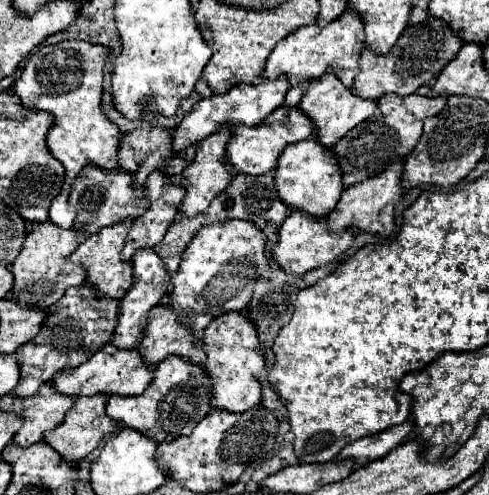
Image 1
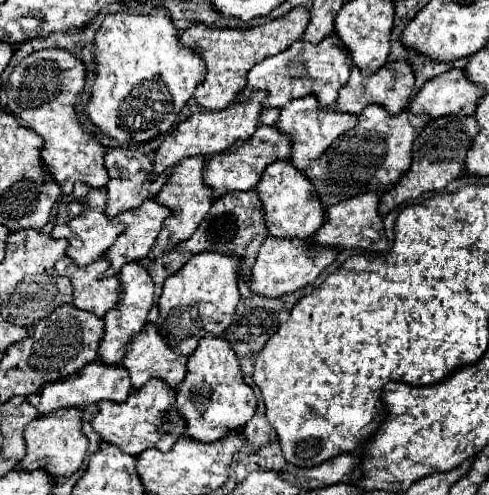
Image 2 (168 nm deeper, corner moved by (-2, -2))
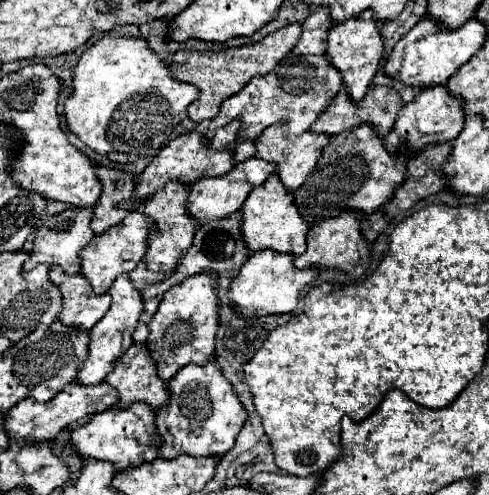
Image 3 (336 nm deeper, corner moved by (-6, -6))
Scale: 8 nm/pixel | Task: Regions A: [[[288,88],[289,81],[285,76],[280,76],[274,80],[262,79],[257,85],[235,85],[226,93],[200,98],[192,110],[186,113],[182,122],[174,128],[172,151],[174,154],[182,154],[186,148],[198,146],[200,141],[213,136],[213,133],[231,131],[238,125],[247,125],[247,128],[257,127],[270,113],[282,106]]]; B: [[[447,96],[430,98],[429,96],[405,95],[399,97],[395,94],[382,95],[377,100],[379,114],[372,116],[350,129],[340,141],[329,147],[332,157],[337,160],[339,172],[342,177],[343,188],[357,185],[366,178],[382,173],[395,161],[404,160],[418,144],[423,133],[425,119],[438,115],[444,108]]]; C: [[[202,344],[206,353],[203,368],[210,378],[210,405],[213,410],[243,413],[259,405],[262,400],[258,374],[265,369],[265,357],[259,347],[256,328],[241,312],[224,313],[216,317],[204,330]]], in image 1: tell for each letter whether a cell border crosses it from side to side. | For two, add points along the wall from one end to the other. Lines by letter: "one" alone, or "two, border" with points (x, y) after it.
A: one
B: one
C: one

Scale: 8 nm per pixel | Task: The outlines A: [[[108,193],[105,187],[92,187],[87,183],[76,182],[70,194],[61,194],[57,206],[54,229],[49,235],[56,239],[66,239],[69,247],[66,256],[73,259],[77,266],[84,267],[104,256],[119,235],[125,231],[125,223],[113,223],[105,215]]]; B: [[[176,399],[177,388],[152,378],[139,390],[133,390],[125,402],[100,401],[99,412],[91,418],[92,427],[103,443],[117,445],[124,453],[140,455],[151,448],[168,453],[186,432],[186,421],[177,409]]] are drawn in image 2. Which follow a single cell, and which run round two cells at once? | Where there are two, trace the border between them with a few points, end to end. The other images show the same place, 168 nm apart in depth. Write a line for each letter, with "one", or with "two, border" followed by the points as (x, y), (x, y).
A: one
B: one

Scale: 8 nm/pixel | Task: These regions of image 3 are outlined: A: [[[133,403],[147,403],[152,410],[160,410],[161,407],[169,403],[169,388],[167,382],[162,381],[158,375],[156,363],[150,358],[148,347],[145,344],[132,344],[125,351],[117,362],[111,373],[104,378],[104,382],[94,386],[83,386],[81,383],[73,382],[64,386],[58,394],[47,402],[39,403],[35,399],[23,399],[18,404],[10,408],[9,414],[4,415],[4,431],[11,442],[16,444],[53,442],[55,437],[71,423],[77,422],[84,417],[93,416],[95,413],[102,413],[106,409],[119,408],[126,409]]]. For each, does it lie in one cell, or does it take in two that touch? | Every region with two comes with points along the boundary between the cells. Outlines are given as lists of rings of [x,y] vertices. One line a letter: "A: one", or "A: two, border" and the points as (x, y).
A: two, border (103, 382), (107, 382), (116, 391), (117, 407)

